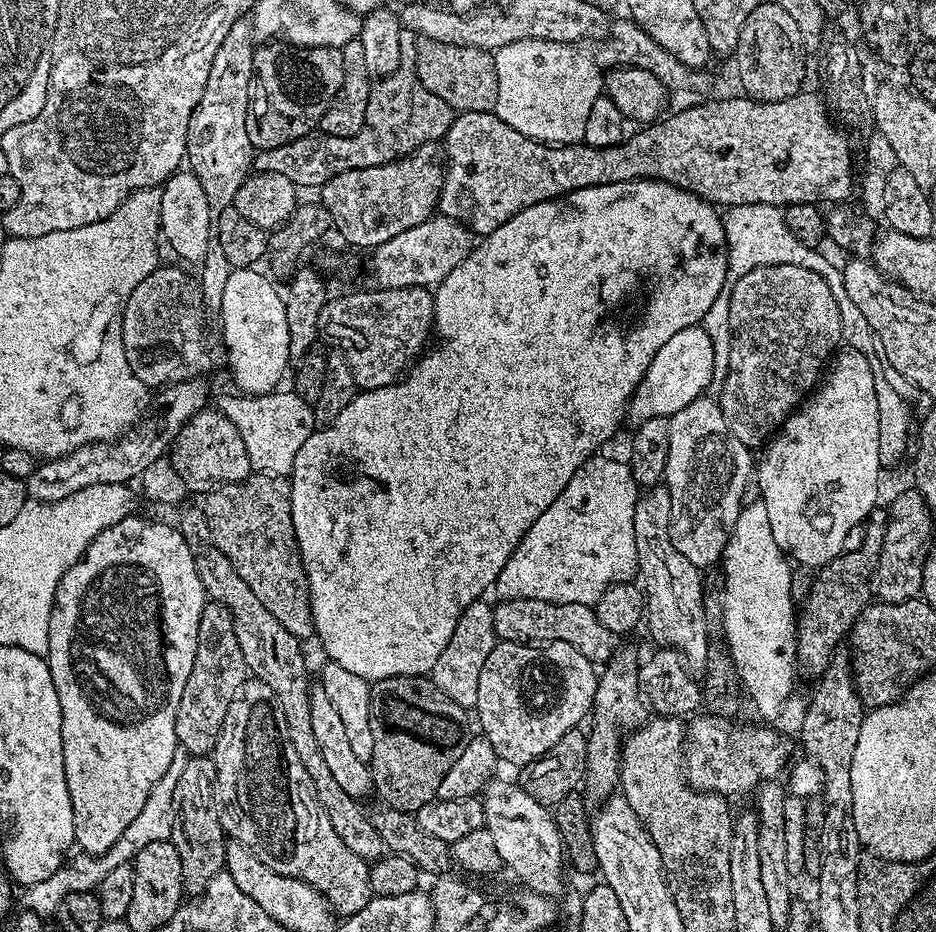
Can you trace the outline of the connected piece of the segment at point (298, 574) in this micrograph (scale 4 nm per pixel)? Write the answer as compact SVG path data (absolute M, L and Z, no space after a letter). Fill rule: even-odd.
M253 474L237 484L224 484L203 497L202 507L208 528L212 532L212 540L234 562L234 570L242 574L246 586L254 590L254 598L290 630L302 642L313 635L312 606L308 603L308 579L304 573L304 563L300 557L298 538L294 534L294 518L292 517L292 481L287 475L275 476Z

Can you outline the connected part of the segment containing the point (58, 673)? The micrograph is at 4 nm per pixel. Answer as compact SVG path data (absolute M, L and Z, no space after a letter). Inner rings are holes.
M140 514L127 516L122 522L110 526L110 530L102 530L90 542L90 546L70 570L60 580L56 591L56 601L52 607L50 618L50 646L47 661L50 666L50 678L54 678L54 690L58 690L58 706L62 706L62 758L66 766L66 786L70 786L70 802L74 806L74 830L76 844L85 853L99 854L110 850L114 842L118 842L122 830L142 814L146 808L146 798L150 798L150 790L170 770L170 762L174 758L174 750L178 747L174 718L178 710L178 702L182 698L182 690L186 686L186 678L190 678L190 670L194 670L194 654L198 650L198 622L202 618L202 610L206 603L206 593L198 574L194 570L194 554L190 554L190 546L181 534L179 527L168 524L155 524L152 520L143 520Z

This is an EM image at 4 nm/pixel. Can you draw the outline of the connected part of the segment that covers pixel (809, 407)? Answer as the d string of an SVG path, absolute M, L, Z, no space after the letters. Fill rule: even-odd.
M847 346L841 347L835 353L822 383L785 420L763 452L754 480L760 483L758 496L766 506L774 542L778 542L780 549L797 564L805 564L815 570L829 564L845 551L848 535L855 528L857 531L868 519L880 496L882 471L878 460L878 403L874 373L866 354Z

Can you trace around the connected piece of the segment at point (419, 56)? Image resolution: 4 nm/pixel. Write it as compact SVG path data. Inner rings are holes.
M421 39L416 46L416 73L422 86L426 86L430 94L438 94L442 102L452 107L453 113L496 111L498 70L492 52Z

